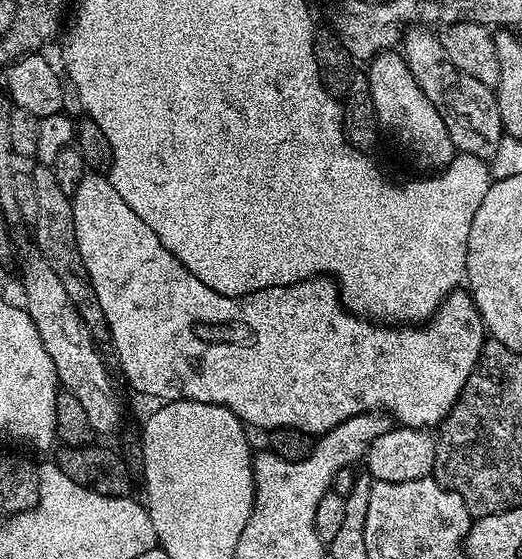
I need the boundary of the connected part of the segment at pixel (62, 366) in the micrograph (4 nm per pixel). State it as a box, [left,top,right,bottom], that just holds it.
[21,249,121,436]

